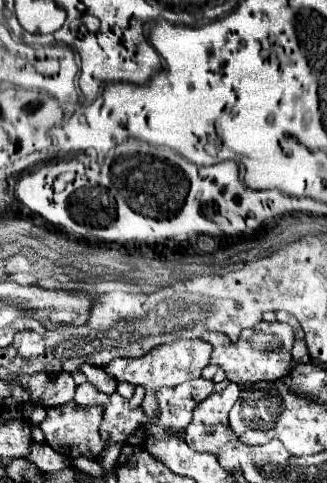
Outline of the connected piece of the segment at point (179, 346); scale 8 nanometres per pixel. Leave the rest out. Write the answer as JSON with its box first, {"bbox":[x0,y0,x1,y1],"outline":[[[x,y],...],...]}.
{"bbox":[110,339,212,417],"outline":[[[188,339],[188,341],[174,341],[162,347],[152,349],[148,355],[140,357],[140,359],[114,359],[110,363],[110,375],[116,381],[128,381],[132,385],[142,385],[146,389],[146,397],[144,397],[144,411],[150,417],[152,415],[152,391],[160,389],[160,387],[174,387],[180,385],[184,381],[196,379],[200,377],[200,371],[208,365],[212,353],[212,345],[206,343],[204,339]]]}

